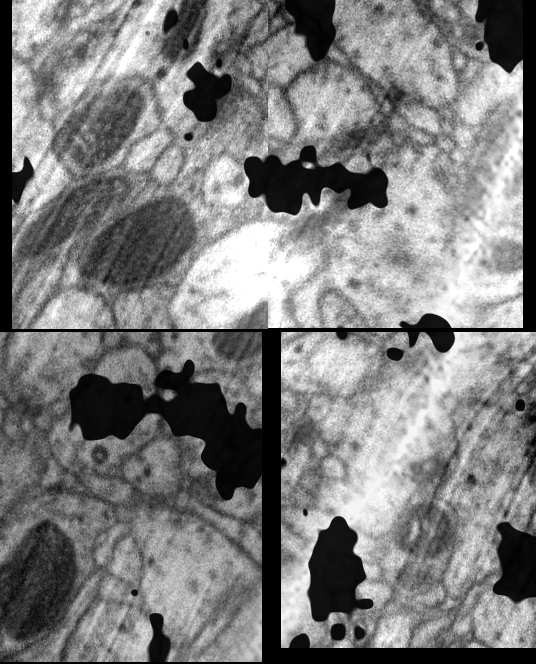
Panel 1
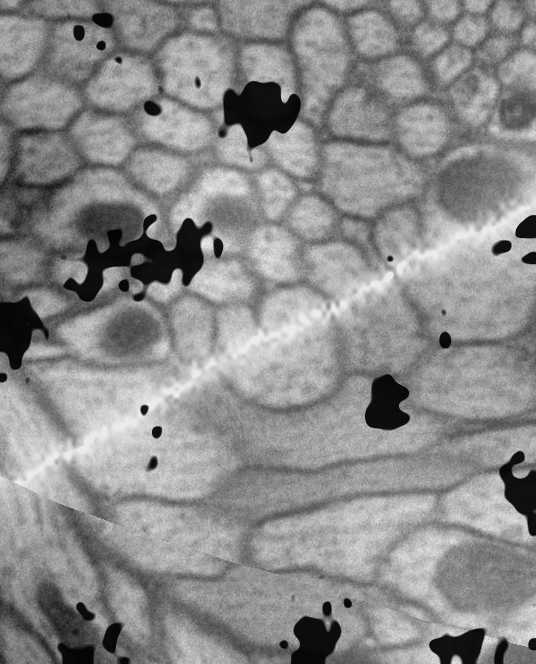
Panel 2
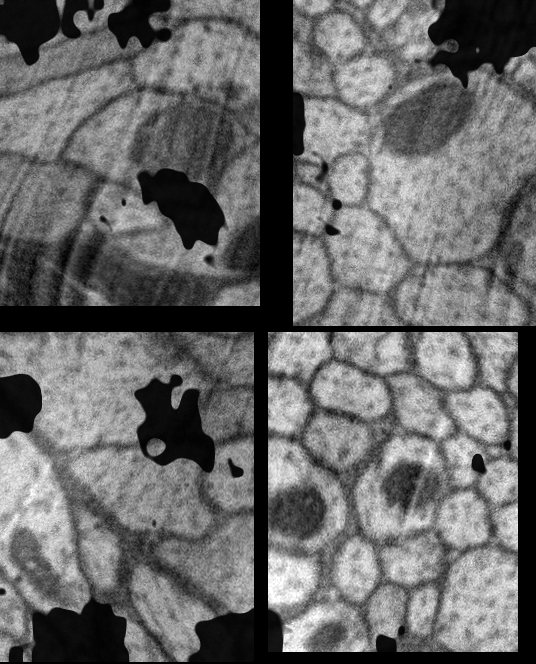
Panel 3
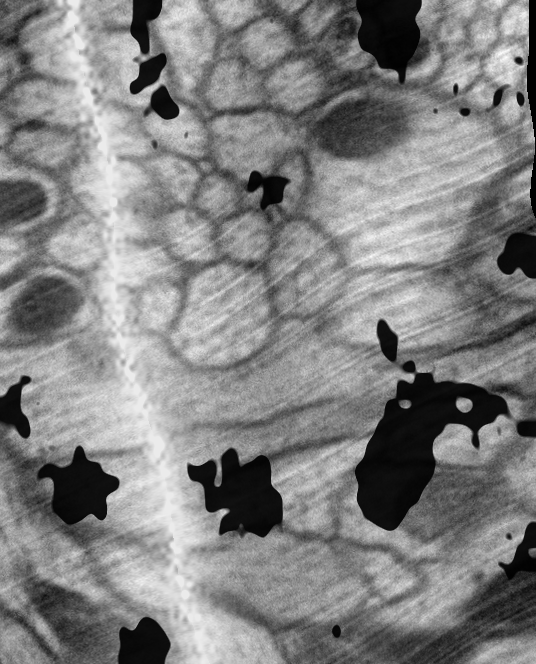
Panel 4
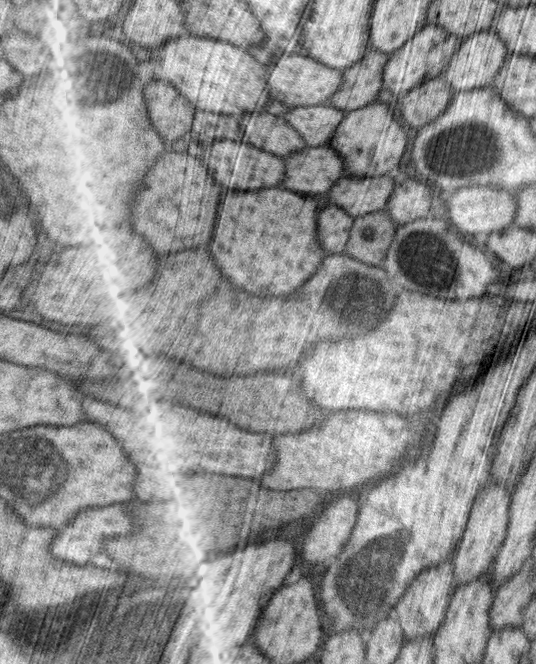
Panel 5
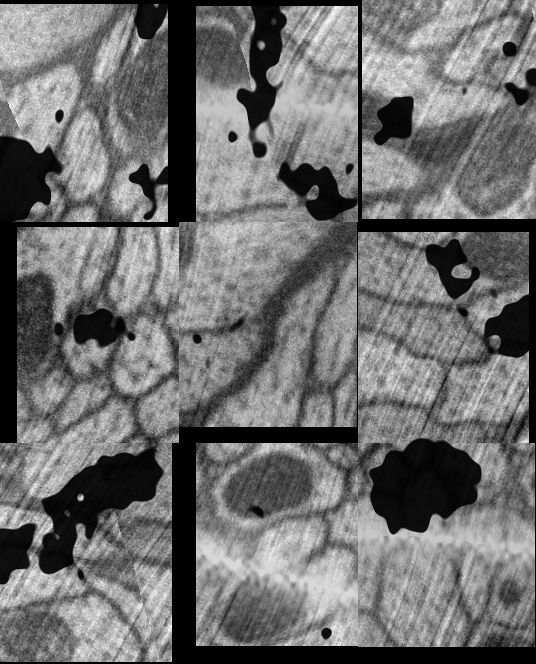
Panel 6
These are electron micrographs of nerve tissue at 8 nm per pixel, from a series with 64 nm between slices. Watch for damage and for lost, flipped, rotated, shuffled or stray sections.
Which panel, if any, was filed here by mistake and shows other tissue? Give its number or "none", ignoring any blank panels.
1

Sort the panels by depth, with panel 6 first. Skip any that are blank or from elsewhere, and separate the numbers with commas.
6, 5, 4, 2, 3

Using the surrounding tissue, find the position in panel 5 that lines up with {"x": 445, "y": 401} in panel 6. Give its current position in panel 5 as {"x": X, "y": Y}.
{"x": 284, "y": 472}

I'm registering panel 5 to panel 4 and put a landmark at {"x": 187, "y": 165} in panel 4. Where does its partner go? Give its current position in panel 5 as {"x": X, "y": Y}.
{"x": 297, "y": 112}

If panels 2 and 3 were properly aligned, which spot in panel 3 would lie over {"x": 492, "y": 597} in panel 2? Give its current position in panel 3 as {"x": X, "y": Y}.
{"x": 193, "y": 162}

